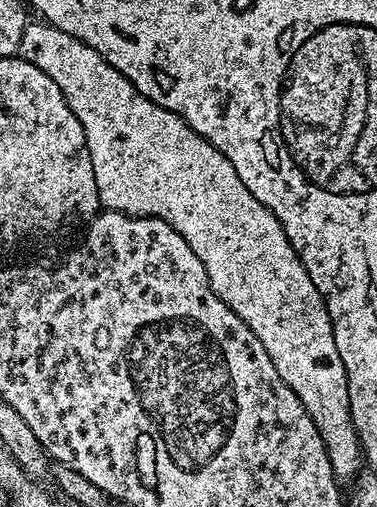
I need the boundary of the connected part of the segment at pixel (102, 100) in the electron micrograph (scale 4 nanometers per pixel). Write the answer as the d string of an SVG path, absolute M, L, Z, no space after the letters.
M26 22L17 55L35 65L35 69L43 69L45 77L59 85L64 103L75 113L77 125L85 134L85 150L95 169L102 208L122 211L125 215L150 215L167 221L181 234L195 257L203 261L213 292L263 341L271 365L275 365L279 377L299 397L311 421L315 421L315 429L319 429L319 437L323 437L329 450L334 476L341 481L352 480L359 471L359 444L357 432L353 430L343 357L339 357L339 349L335 347L333 322L325 297L315 289L315 281L311 281L301 257L295 253L285 227L249 192L227 156L197 133L182 115L148 99L126 75L74 35L63 33L47 22L36 22Z

